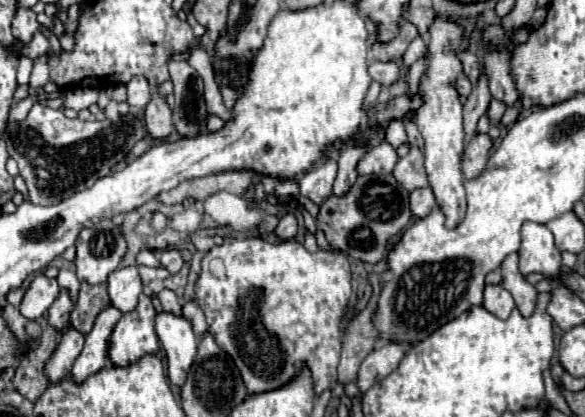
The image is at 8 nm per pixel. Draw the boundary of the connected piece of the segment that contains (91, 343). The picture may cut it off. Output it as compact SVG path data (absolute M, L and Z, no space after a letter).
M113 305L105 307L97 315L93 329L85 335L85 347L79 353L79 357L71 369L71 377L73 377L73 381L77 381L77 385L81 385L81 381L85 381L85 377L107 367L107 341L109 341L109 335L113 331L115 323L119 321L119 317L121 317L121 311Z

